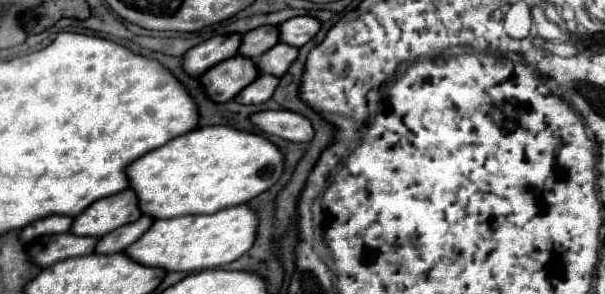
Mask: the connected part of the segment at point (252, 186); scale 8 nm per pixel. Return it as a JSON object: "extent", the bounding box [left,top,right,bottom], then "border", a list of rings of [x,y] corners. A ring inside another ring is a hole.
{"extent":[127,125,285,219],"border":[[[209,125],[201,129],[193,129],[185,135],[171,139],[167,145],[139,157],[127,169],[127,177],[131,181],[131,189],[139,195],[139,207],[143,213],[155,219],[171,219],[179,215],[209,215],[217,213],[225,207],[241,205],[269,187],[273,187],[285,169],[285,155],[281,149],[269,139],[255,135],[251,131],[235,129],[233,125]]]}

